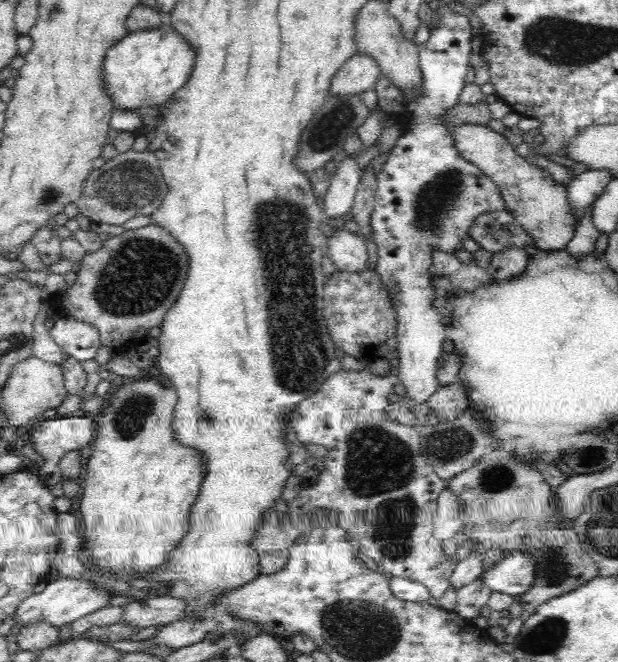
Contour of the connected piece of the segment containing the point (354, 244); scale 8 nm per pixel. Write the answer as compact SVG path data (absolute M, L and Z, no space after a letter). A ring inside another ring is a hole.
M343 226L334 229L326 238L325 253L338 270L356 272L366 268L368 264L366 242L360 234L351 232Z

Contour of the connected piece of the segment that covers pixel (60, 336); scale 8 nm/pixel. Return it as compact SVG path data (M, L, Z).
M73 316L55 320L50 333L55 343L77 361L92 360L101 346L97 328L83 320L76 320Z

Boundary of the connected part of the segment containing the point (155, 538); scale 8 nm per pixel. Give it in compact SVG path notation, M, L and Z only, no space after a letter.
M140 377L128 380L124 386L114 394L110 408L104 410L102 418L95 424L95 438L90 442L92 454L88 460L88 472L85 473L86 480L81 480L82 502L76 503L76 512L82 512L82 537L88 538L84 540L84 548L90 552L90 559L94 560L98 566L104 566L112 572L116 572L118 576L130 576L130 578L140 578L148 572L156 572L158 564L162 565L169 560L169 553L175 550L188 529L188 519L191 516L192 506L196 499L200 496L200 488L205 480L205 460L201 458L201 454L195 448L181 446L173 438L173 413L175 412L175 404L177 403L177 394L172 388L163 388L160 381L154 377Z

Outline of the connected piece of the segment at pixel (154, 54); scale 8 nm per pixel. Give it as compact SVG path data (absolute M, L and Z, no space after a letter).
M165 20L154 29L139 29L124 36L106 54L102 79L112 99L113 106L138 111L142 107L154 107L172 98L192 74L196 53Z

